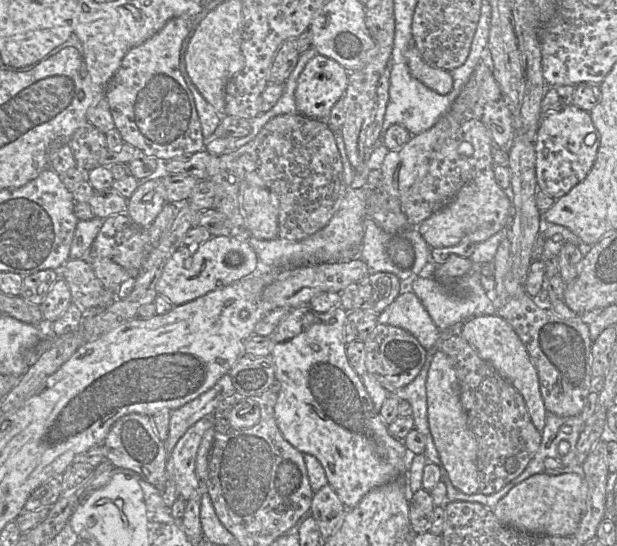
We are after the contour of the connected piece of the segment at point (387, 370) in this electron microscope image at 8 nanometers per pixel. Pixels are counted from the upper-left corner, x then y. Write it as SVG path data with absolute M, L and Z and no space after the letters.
M377 324L364 342L366 369L389 393L410 384L420 373L427 350L418 340L402 328Z

